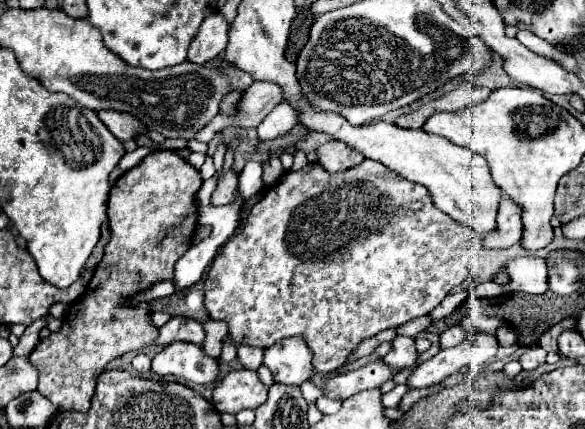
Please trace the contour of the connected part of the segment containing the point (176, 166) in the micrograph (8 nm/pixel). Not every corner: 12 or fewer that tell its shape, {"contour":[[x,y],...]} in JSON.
{"contour":[[154,151],[112,187],[112,237],[38,391],[86,413],[112,359],[154,343],[138,291],[192,245],[200,173]]}

